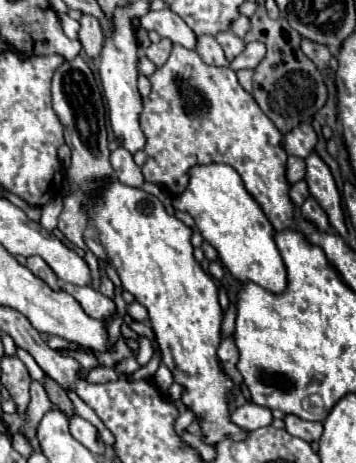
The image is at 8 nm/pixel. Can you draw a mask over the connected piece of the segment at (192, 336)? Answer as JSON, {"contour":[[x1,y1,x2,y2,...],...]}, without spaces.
{"contour":[[111,180,109,186,101,192,99,198,85,202,89,226,95,228,99,242,103,244,111,264,115,266,121,284,133,298,149,310,149,322,155,332,155,342,161,354,163,364,171,370,173,380,183,386,181,402,193,410,195,420,201,426,201,440,209,446,221,442,223,438,247,438,247,430,239,428,231,422,233,404,229,400,233,380,223,372,221,362,217,358,217,348,221,344,221,322,223,310,217,298,217,286,211,276,201,268,201,264,193,256,191,246,191,228,185,226,179,218,169,216,163,202,145,190,131,188,121,184,119,180]]}

